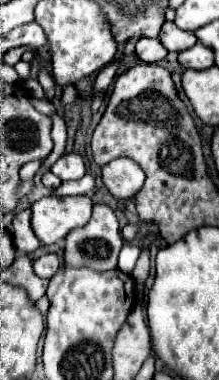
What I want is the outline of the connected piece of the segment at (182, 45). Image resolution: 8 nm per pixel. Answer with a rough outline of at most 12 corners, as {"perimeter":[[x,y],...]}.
{"perimeter":[[165,21],[159,41],[167,51],[185,51],[197,43],[195,33]]}

